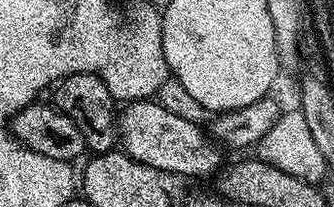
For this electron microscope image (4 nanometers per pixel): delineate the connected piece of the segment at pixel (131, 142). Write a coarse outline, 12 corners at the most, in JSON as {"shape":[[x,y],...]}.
{"shape":[[153,98],[121,108],[121,150],[160,173],[213,176],[223,148]]}

